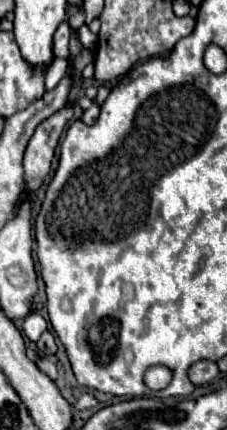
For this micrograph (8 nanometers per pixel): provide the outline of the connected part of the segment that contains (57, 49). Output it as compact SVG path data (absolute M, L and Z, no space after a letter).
M61 22L55 36L53 36L53 54L57 58L69 56L69 38L71 38L71 28L67 22Z

